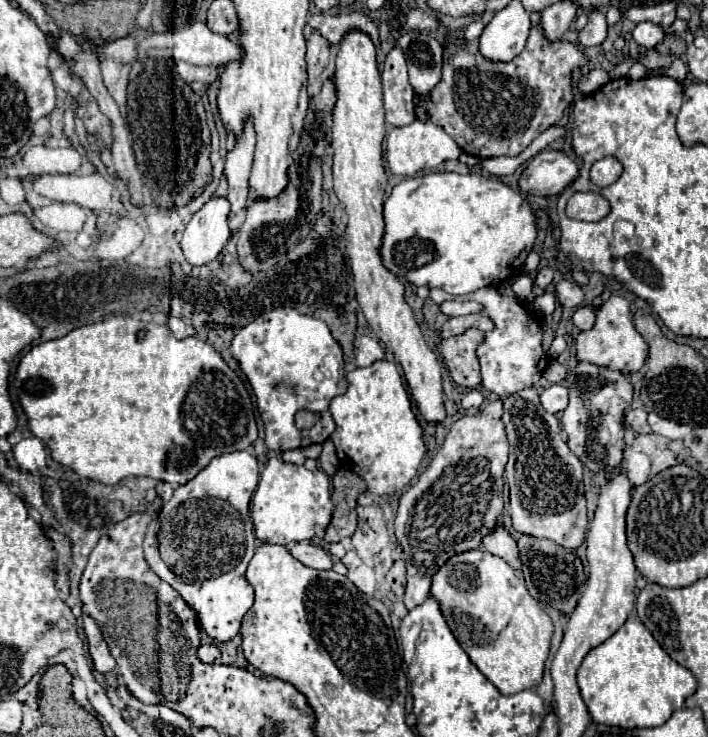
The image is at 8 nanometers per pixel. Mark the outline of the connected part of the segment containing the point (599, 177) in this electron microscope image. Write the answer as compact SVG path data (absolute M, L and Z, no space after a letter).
M605 157L591 167L591 181L599 187L607 187L619 179L623 173L623 165L615 157Z

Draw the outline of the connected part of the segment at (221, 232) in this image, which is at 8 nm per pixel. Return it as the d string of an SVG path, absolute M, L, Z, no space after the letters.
M213 195L191 217L181 239L181 249L191 265L205 265L223 251L231 237L229 211L229 199Z

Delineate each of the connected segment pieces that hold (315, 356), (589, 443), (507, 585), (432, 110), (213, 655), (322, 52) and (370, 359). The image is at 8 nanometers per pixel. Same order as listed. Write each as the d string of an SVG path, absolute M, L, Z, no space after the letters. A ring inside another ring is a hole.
M293 307L273 309L257 317L233 337L231 353L239 361L257 397L257 409L265 423L265 443L269 449L287 451L323 443L331 437L335 421L329 405L333 397L347 391L347 379L341 345L333 339L329 327L321 319L303 315ZM329 355L335 361L335 375L323 365L323 359ZM299 409L311 409L321 415L317 425L309 431L299 431L295 427L293 417Z
M579 363L565 379L569 389L569 405L563 411L561 425L569 435L569 449L591 471L611 471L621 465L623 459L623 415L633 403L633 383L627 373L599 367L591 363Z
M481 549L455 555L433 577L431 595L441 603L441 611L463 651L503 695L533 689L541 683L553 621L529 595L525 579L503 559Z
M535 25L531 29L531 35L527 39L527 47L513 59L513 61L489 61L479 53L477 39L463 41L463 37L449 39L443 47L443 75L441 81L435 87L435 93L429 101L423 103L429 119L437 125L441 125L455 141L457 145L477 159L487 157L517 157L523 153L523 149L547 127L557 125L565 113L565 109L571 103L571 71L583 67L589 63L589 57L579 49L577 45L559 39L549 41L543 35L541 25Z
M201 645L199 651L197 651L197 657L203 661L203 663L213 663L215 659L219 659L219 649L215 645Z
M313 31L307 41L305 61L307 61L309 83L313 83L323 73L323 69L327 67L327 61L329 61L329 45L317 31Z
M357 337L355 339L355 363L357 363L357 367L369 367L381 359L385 359L385 351L381 349L379 341L375 341L371 337Z

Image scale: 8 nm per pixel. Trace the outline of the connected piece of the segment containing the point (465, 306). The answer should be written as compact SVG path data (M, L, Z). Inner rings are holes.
M445 301L445 303L441 303L441 313L445 317L469 315L469 313L477 313L479 309L481 309L479 303L457 303L457 301Z

